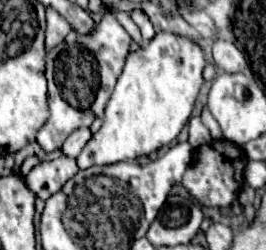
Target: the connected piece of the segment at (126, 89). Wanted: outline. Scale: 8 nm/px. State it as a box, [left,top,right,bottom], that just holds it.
[76,31,204,169]

